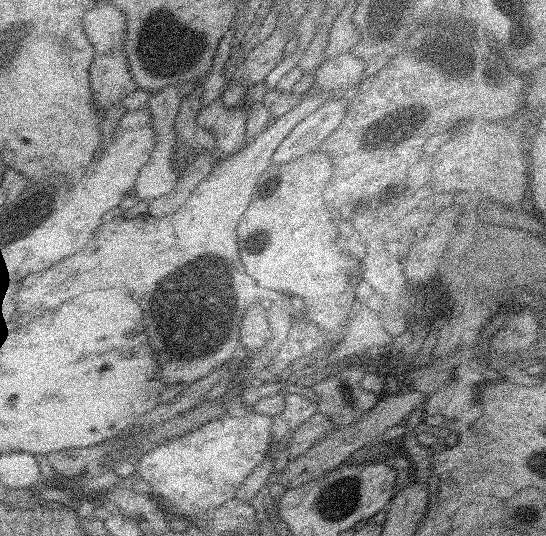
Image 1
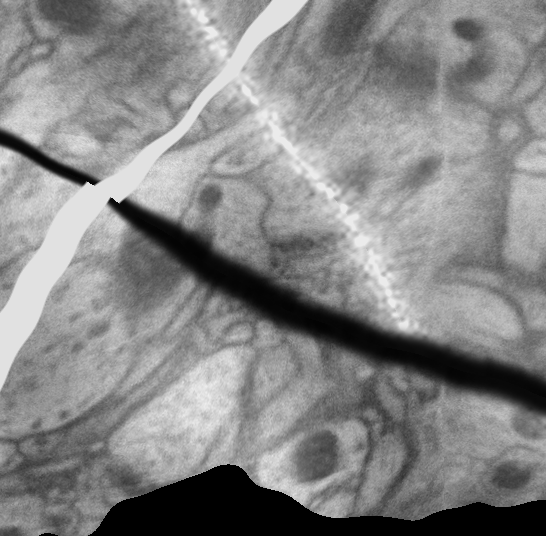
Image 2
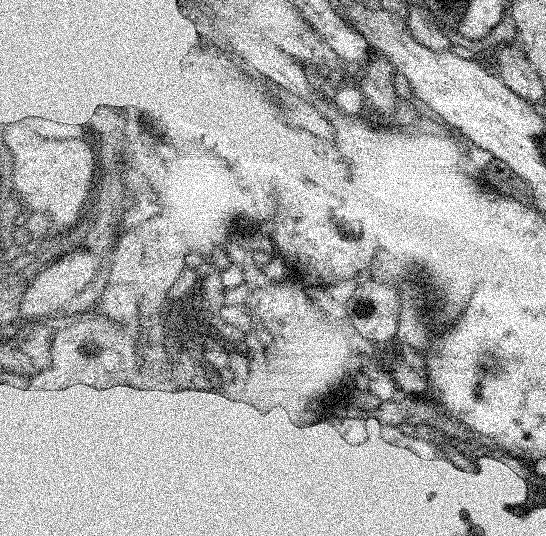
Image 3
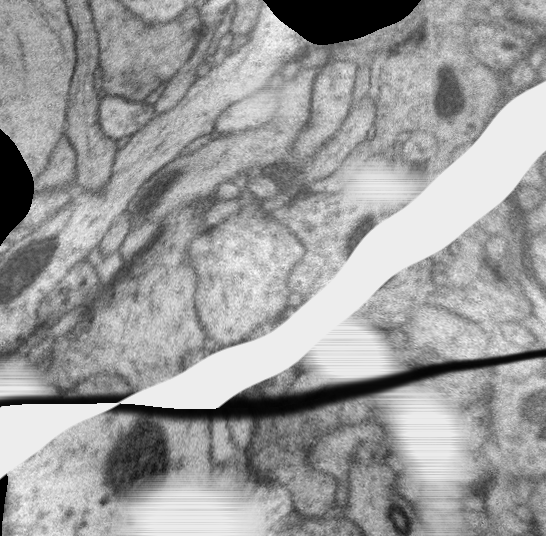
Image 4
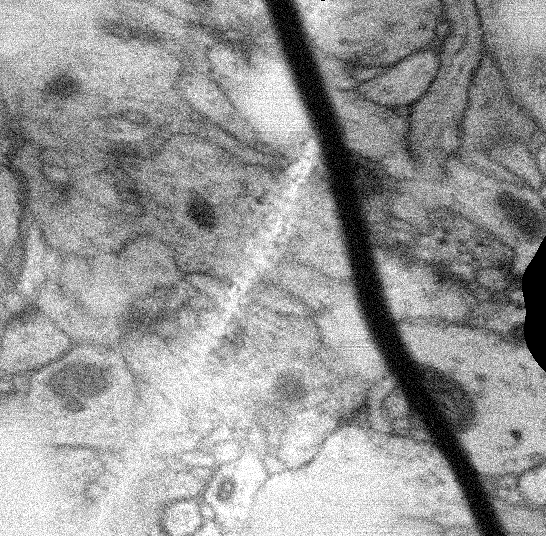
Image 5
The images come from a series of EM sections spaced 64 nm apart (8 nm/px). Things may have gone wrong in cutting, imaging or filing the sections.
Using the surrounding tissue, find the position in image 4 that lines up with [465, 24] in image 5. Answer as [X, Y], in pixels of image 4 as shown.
[80, 94]

